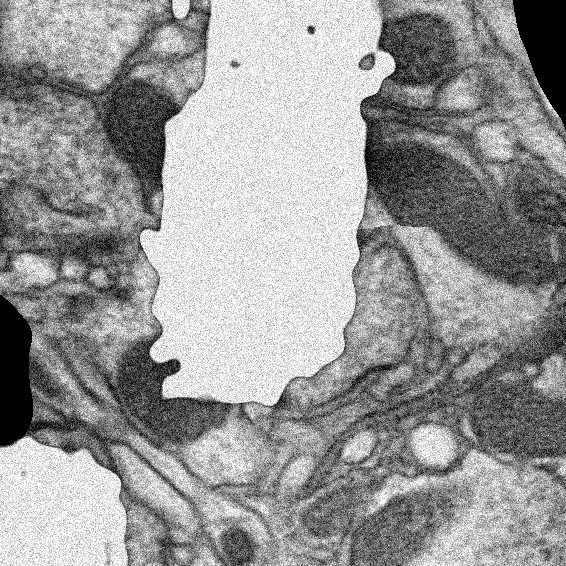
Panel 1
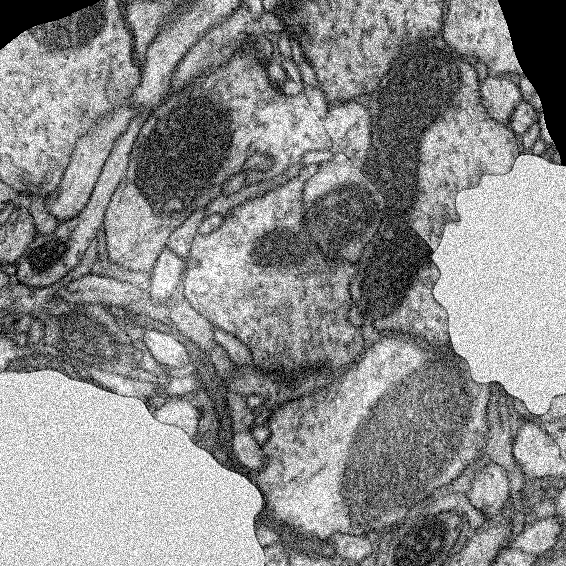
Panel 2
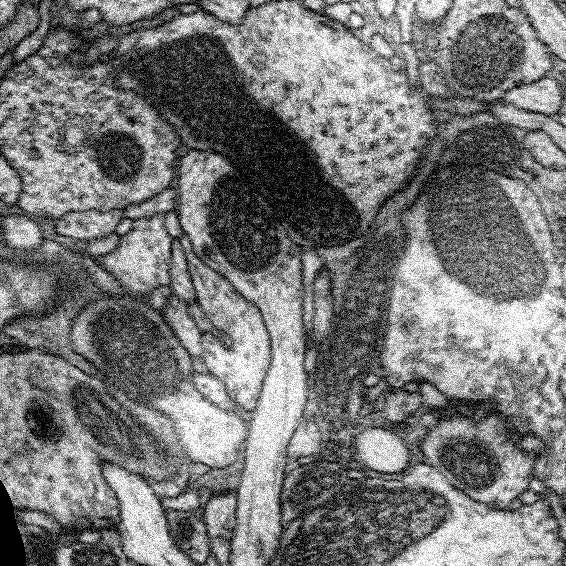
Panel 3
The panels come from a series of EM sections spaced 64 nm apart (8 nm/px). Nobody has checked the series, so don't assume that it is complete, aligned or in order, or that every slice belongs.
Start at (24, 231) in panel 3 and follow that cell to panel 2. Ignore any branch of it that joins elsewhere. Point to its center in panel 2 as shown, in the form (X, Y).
(216, 46)

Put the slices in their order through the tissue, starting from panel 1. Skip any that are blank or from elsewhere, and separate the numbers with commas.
1, 2, 3

